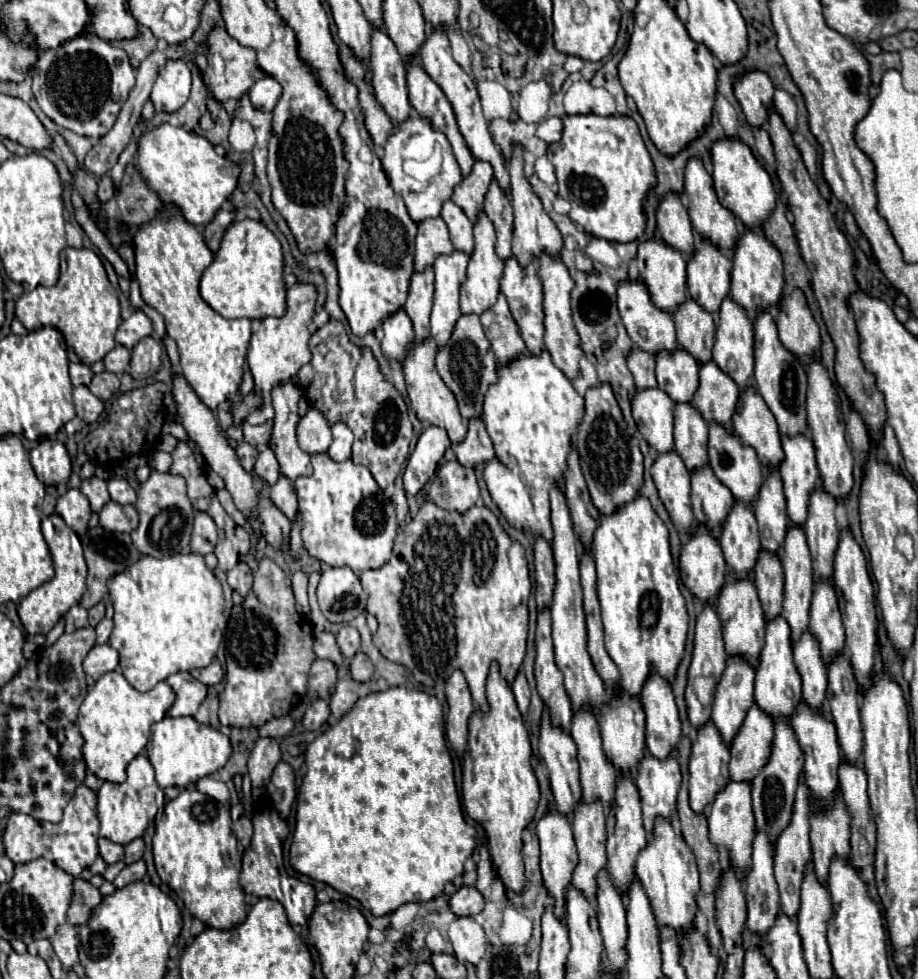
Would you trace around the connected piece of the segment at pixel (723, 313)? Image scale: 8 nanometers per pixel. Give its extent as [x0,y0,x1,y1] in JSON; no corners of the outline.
[712,296,754,388]

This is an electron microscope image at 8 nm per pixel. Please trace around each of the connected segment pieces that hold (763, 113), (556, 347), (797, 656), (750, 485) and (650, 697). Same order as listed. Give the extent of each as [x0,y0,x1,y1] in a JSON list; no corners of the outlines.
[[734,70,772,126],[540,254,584,380],[794,630,828,708],[708,422,762,502],[642,674,680,758]]

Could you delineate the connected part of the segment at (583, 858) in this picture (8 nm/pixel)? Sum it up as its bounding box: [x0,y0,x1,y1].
[572,802,606,904]

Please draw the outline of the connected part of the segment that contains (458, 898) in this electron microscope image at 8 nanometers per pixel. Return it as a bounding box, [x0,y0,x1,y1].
[450,886,484,916]

